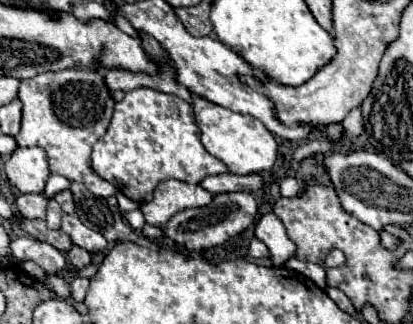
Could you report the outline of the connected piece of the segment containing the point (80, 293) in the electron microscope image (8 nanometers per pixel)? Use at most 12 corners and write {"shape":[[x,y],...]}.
{"shape":[[75,277],[71,283],[71,297],[75,301],[85,299],[89,279]]}

